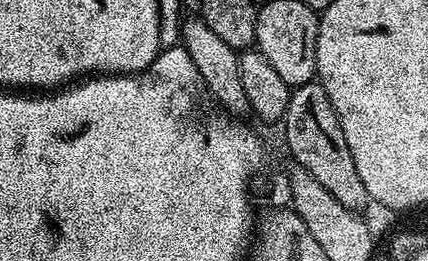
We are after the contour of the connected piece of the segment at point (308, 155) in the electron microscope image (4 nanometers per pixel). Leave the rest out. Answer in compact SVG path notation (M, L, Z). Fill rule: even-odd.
M311 81L291 90L285 123L286 147L294 158L293 162L308 169L308 173L312 173L312 177L316 177L316 181L320 181L320 185L324 185L344 209L365 212L366 203L371 202L370 194L364 189L364 181L360 181L360 173L356 173L352 149L348 149L348 141L344 141L344 129L340 129L336 109L332 109L332 101L328 101L328 93L324 93L321 83Z

